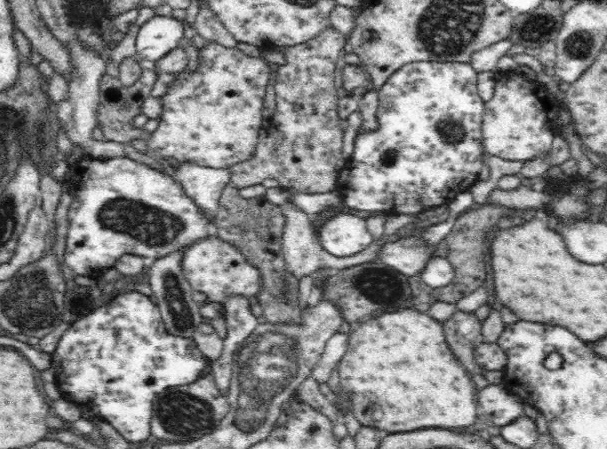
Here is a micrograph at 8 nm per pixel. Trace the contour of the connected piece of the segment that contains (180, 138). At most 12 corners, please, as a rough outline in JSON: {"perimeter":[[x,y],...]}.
{"perimeter":[[237,47],[160,97],[149,152],[228,168],[255,156],[272,66]]}

